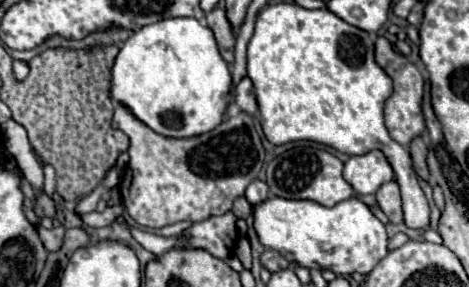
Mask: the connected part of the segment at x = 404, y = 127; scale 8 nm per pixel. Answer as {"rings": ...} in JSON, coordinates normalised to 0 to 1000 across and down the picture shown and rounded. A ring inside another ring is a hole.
{"rings":[[[806,129],[797,157],[797,206],[802,220],[823,247],[823,261],[840,282],[840,324],[819,359],[819,408],[823,408],[823,449],[840,491],[849,491],[857,512],[870,512],[874,484],[883,470],[896,470],[904,456],[904,401],[900,401],[900,303],[904,268],[900,254],[857,192],[844,185],[840,164],[823,129]]]}

